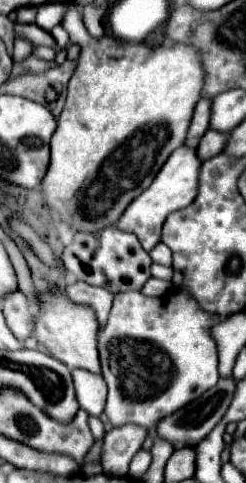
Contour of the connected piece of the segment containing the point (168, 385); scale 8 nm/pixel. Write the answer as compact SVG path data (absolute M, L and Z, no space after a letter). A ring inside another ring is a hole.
M174 290L162 298L148 298L142 292L116 294L108 322L98 334L102 378L108 384L108 402L104 412L112 426L136 424L150 432L162 418L184 408L188 402L212 388L220 378L216 342L210 336L210 328L216 322L218 318L200 310L186 290Z

